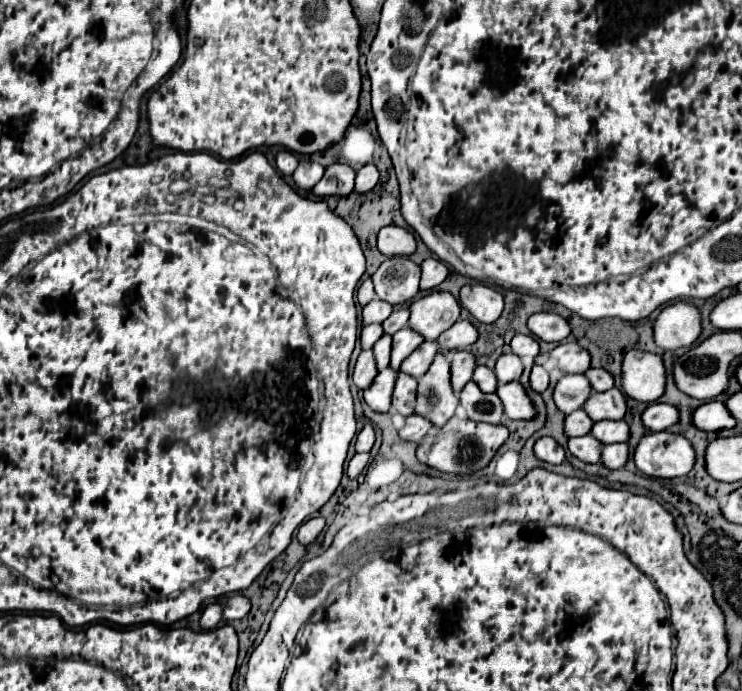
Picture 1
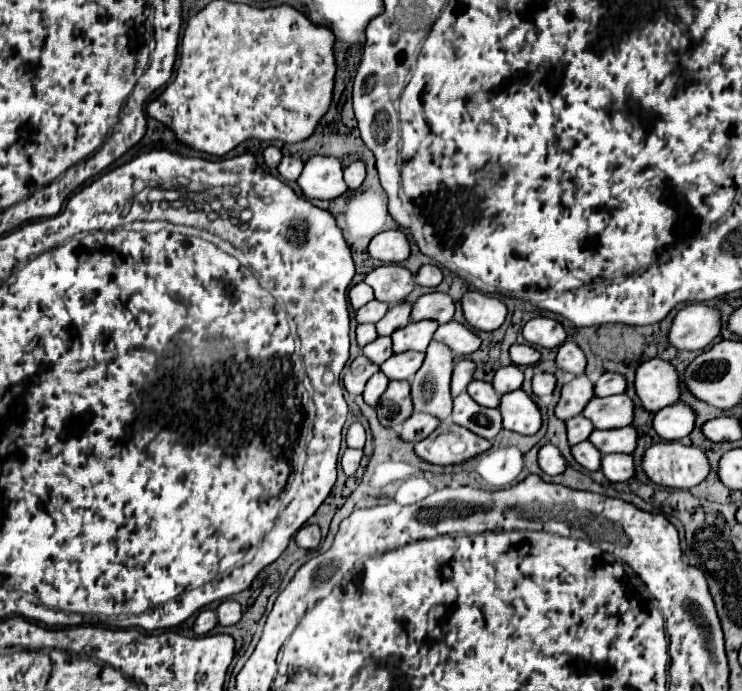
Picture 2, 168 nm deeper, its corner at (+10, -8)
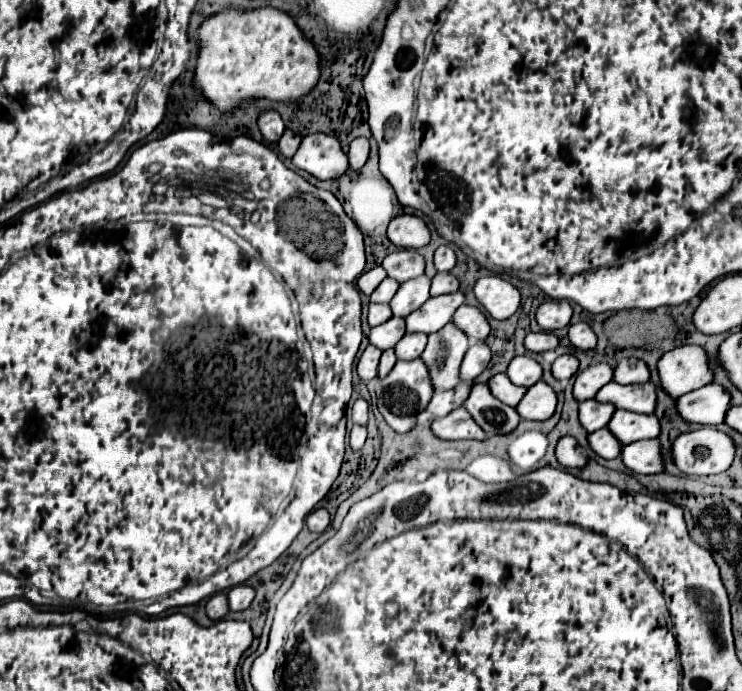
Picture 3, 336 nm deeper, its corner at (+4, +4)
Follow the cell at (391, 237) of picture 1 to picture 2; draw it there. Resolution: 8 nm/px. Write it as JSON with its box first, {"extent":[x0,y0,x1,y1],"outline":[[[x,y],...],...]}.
{"extent":[370,230,410,264],"outline":[[[386,230],[372,238],[370,242],[370,256],[390,264],[390,262],[404,262],[410,256],[410,242],[402,230]]]}

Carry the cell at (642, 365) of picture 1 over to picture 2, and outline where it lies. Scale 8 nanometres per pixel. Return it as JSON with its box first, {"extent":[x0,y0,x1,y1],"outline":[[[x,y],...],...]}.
{"extent":[636,358,680,412],"outline":[[[652,358],[636,370],[636,394],[648,412],[672,406],[680,398],[678,372],[672,362]]]}

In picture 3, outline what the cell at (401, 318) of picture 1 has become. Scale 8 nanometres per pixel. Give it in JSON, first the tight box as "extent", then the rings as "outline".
{"extent":[390,276,430,316],"outline":[[[418,276],[410,282],[400,284],[396,296],[390,300],[390,310],[394,316],[408,316],[414,312],[418,306],[422,306],[430,298],[430,278],[428,276]]]}

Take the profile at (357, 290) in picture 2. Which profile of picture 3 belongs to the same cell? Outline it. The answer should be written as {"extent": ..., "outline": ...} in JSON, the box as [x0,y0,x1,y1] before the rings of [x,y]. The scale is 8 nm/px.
{"extent":[358,266,386,296],"outline":[[[374,266],[372,270],[364,272],[364,274],[358,278],[358,288],[360,288],[366,296],[370,296],[384,278],[386,278],[384,268],[382,268],[382,266]]]}

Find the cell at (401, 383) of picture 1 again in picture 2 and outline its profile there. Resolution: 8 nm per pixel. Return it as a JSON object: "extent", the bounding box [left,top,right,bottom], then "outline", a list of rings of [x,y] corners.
{"extent":[376,380,412,428],"outline":[[[392,380],[386,392],[380,396],[376,406],[378,420],[384,428],[398,428],[404,420],[412,416],[412,400],[410,400],[410,382],[408,380]]]}

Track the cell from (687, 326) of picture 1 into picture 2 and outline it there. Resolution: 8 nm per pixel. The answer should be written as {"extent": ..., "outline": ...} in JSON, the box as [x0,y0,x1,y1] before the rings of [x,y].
{"extent":[670,304,722,350],"outline":[[[690,304],[682,308],[670,328],[670,344],[678,350],[704,350],[722,328],[720,312],[706,304]]]}

